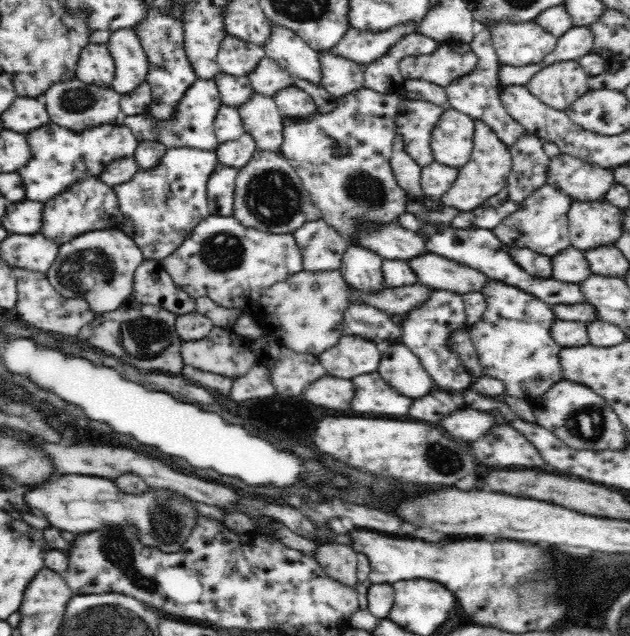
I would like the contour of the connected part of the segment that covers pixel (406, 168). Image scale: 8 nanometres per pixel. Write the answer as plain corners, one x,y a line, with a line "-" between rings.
396,135
393,141
390,167
395,180
403,190
417,199
425,197
421,187
422,168
411,158
411,154
406,153
401,135

